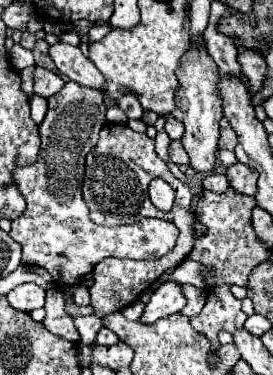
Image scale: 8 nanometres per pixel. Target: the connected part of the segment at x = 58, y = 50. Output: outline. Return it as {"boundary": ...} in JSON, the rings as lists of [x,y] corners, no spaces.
{"boundary":[[[57,42],[49,46],[49,56],[53,58],[57,72],[65,74],[69,80],[87,86],[97,88],[103,92],[103,74],[95,68],[95,64],[83,56],[83,52],[77,46]]]}

